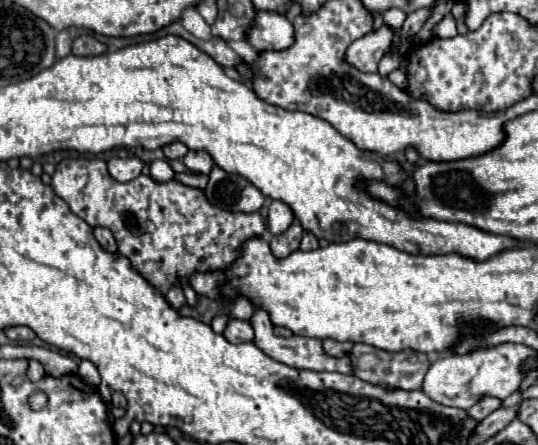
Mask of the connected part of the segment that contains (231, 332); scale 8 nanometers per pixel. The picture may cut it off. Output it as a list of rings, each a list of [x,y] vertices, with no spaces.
[[[231,320],[223,332],[231,344],[243,344],[253,340],[253,326],[249,320]]]

